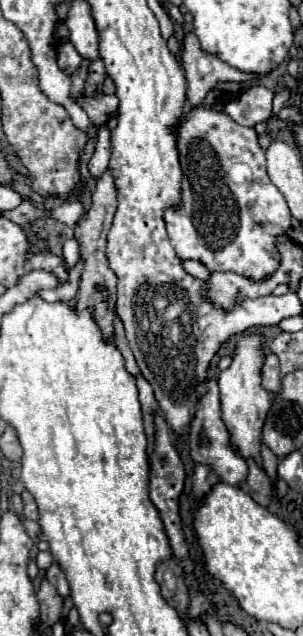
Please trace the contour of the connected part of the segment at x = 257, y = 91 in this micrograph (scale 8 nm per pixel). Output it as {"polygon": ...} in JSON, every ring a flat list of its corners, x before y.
{"polygon":[[250,85,244,93,240,93,236,99,230,99,224,103,218,103,218,91,210,91,206,97,206,105,222,107,238,125,254,127,262,121,266,121,272,115,272,99,274,91,268,87,256,87]]}

